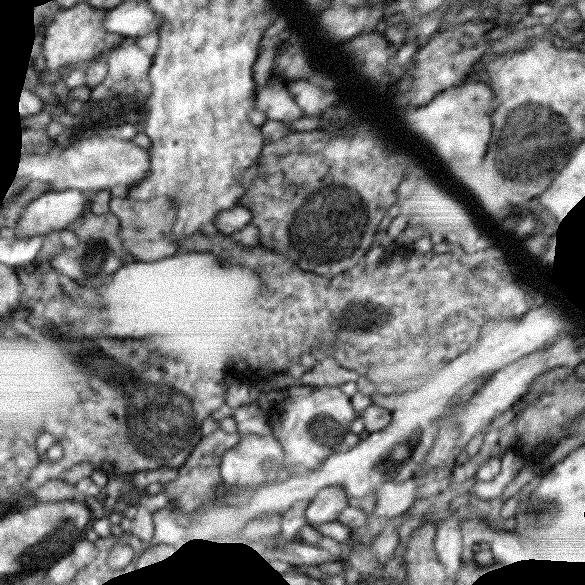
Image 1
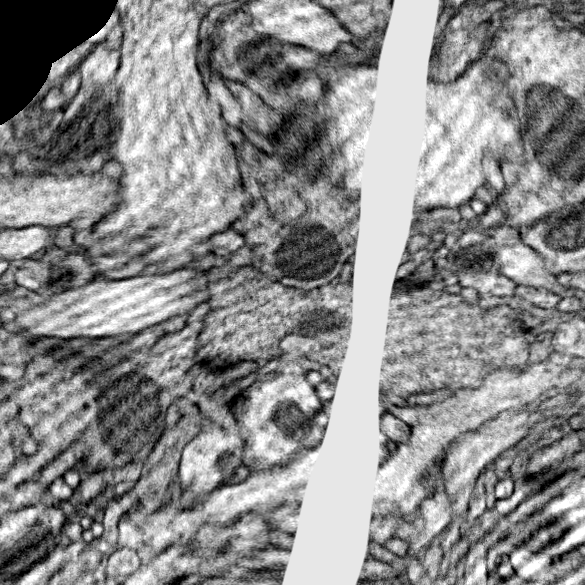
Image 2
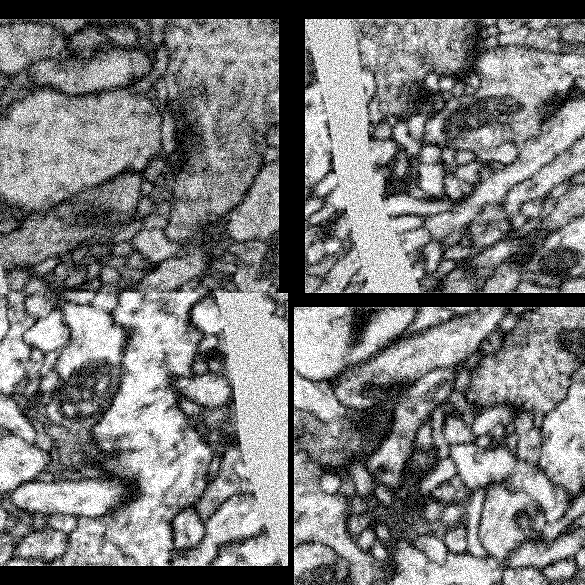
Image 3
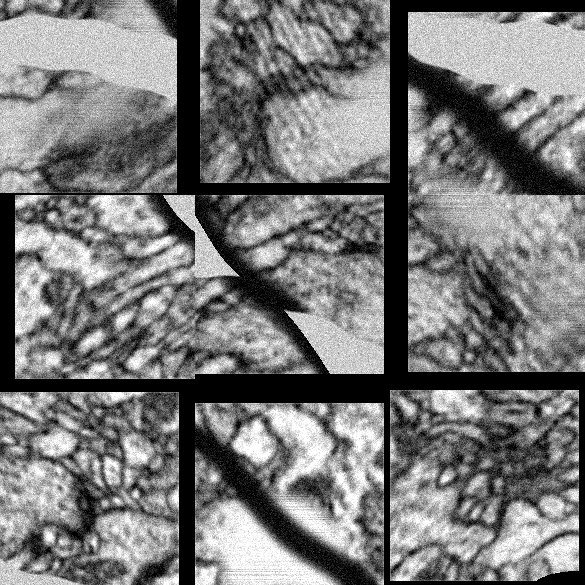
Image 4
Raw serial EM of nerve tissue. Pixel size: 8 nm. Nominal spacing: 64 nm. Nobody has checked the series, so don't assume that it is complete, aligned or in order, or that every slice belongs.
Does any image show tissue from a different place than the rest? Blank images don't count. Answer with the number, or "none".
none

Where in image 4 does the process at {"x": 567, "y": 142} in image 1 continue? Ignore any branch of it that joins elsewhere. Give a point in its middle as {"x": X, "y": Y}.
{"x": 532, "y": 232}

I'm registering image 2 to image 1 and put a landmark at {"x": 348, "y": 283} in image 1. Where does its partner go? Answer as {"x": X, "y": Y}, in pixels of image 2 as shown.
{"x": 320, "y": 296}

